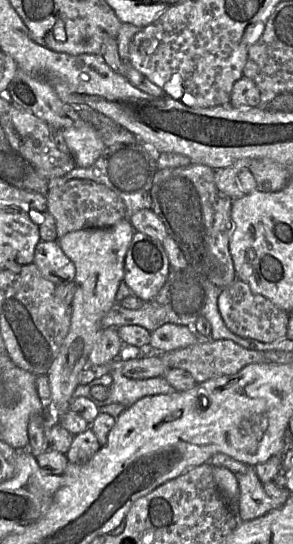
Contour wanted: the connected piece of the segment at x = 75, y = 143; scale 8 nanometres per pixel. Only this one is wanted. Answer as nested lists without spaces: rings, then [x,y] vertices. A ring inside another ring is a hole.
[[[91,124],[62,129],[62,133],[79,168],[92,166],[107,147]]]

